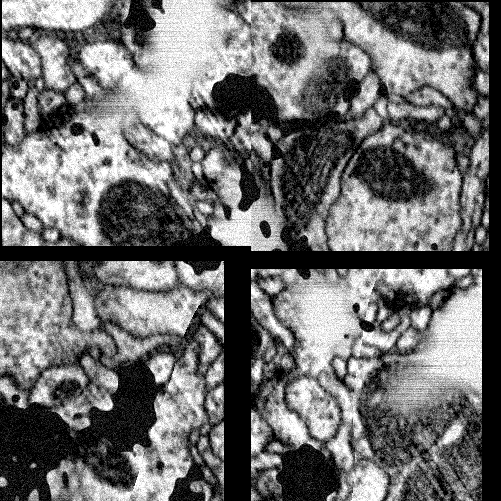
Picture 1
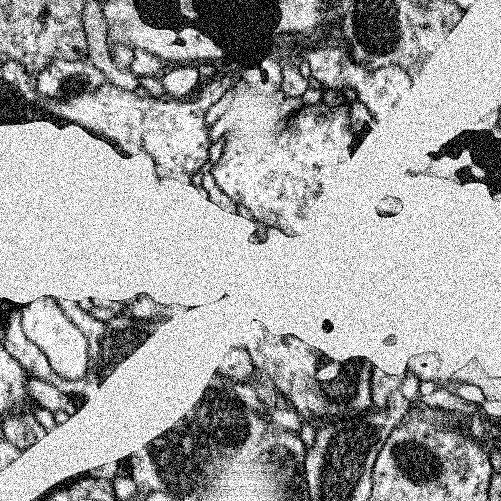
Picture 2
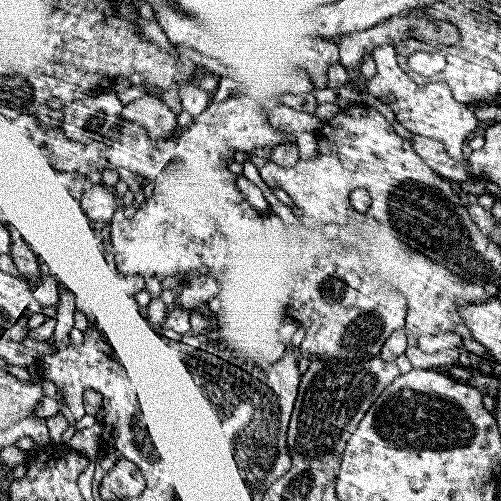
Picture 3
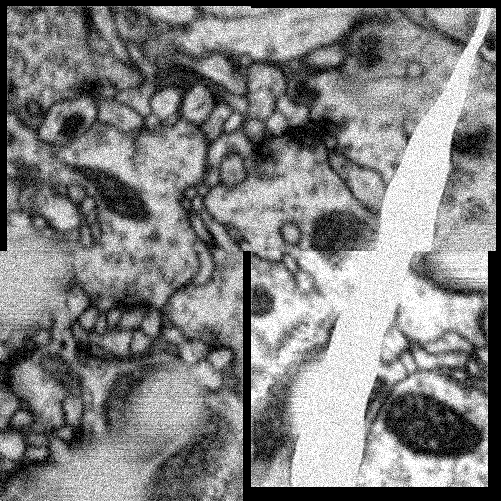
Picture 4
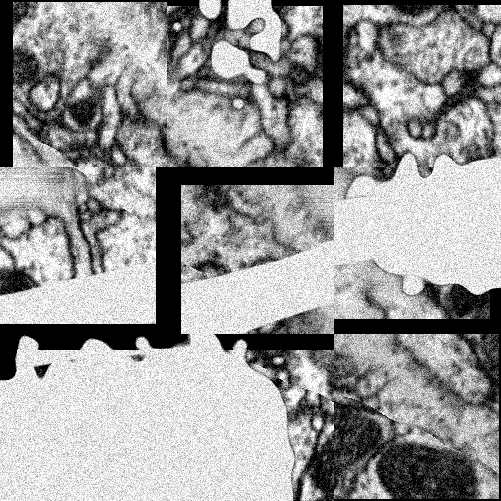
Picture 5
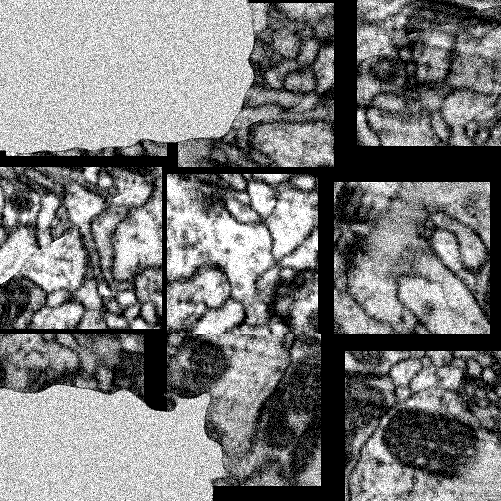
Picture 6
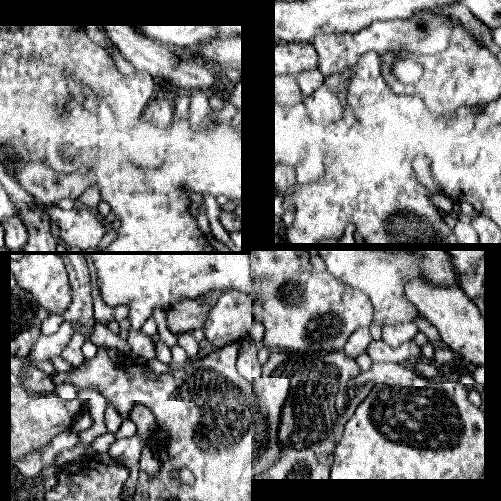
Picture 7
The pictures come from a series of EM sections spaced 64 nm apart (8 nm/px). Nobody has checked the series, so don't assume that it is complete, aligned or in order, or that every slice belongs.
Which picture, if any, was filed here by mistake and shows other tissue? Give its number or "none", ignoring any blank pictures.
none

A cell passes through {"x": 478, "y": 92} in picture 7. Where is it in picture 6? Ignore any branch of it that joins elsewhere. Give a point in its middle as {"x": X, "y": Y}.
{"x": 486, "y": 65}

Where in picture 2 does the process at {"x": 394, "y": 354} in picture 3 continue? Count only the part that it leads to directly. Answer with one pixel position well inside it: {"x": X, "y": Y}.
{"x": 387, "y": 379}

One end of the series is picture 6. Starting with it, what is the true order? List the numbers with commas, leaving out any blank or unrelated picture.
6, 5, 7, 3, 4, 1, 2

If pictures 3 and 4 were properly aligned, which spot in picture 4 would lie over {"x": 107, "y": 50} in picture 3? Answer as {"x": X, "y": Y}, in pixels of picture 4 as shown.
{"x": 87, "y": 52}

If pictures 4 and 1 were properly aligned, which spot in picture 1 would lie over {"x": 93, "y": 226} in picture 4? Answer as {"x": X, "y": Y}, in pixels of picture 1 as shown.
{"x": 82, "y": 495}

